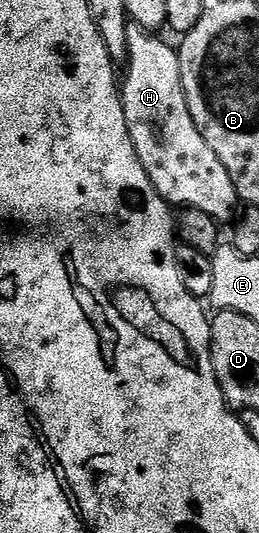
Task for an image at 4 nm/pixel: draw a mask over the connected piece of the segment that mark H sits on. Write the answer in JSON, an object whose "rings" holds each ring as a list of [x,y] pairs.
{"rings":[[[132,27],[128,31],[128,57],[132,63],[128,74],[122,77],[126,127],[154,187],[173,207],[206,211],[206,215],[221,223],[235,218],[240,194],[222,159],[214,155],[194,123],[179,52],[155,32]]]}

